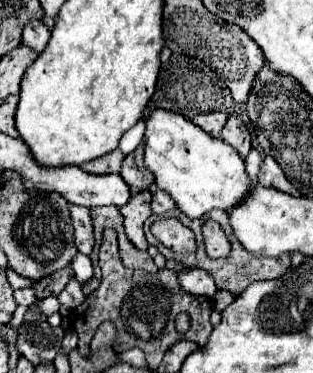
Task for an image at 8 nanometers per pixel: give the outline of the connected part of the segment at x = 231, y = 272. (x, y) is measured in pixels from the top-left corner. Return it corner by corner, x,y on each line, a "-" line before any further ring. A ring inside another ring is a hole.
175,208
165,214
165,218
177,218
177,220
181,220
185,226
189,226
193,232
195,232
195,236
197,236
197,252
193,252
193,254
182,255
172,250
169,250
167,246
164,246
157,240
150,232
150,223
155,221
155,218
159,219
160,216
155,216
152,214
144,223
144,233
147,238
147,241
150,245
157,246
159,248
159,252
165,256
167,260
177,260
177,262
181,262
181,264
185,264
189,267
199,267
203,270
207,270
211,276
213,276
213,280
215,280
215,284
217,284
217,288
219,290
227,290
227,292
231,292
233,296
239,296
249,284
253,284
253,282
257,282
257,280
271,280
271,278
277,278
277,276
281,276
281,274
285,274
287,270
289,270
289,266
291,266
291,258
289,258
289,254
285,254
285,256
279,256
279,258
265,258
265,256
255,256
255,254
251,254
251,252
247,252
243,246
241,246
241,242
233,236
233,232
231,232
231,226
229,226
229,218
227,218
227,212
225,210
211,210
211,212
207,212
203,217
198,219
187,218
185,214
181,214
181,210
-
204,220
217,220
219,224
221,224
221,228
225,230
225,234
227,234
227,238
229,238
229,242
231,242
231,254
227,256
227,258
219,258
219,260
211,260
209,256
205,256
205,246
203,246
203,236
201,233
201,224
203,224

